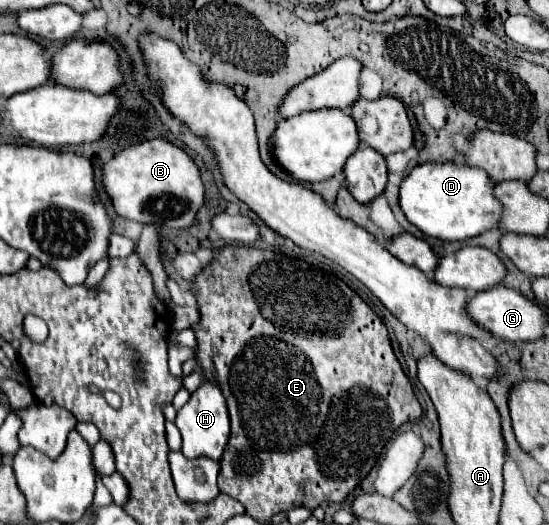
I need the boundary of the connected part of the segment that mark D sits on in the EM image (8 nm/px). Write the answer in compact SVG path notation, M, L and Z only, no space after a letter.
M459 161L421 163L405 177L399 191L401 209L407 219L425 235L443 241L465 241L499 227L499 203L491 195L495 183L483 169L467 167Z

